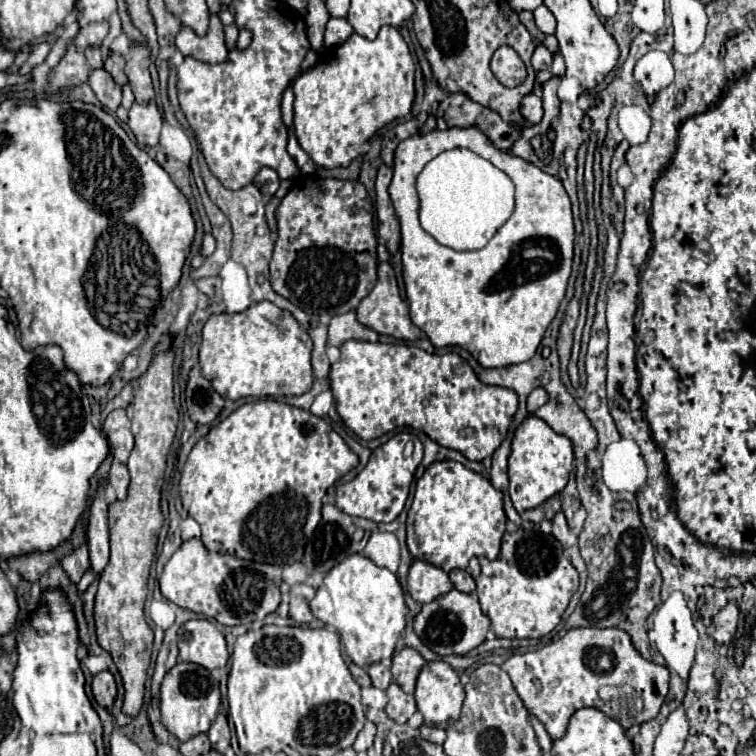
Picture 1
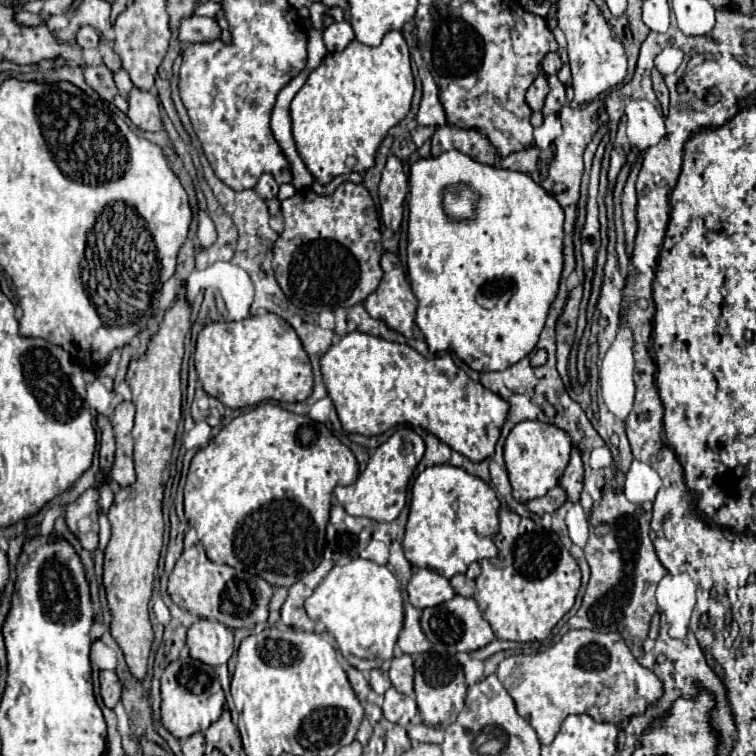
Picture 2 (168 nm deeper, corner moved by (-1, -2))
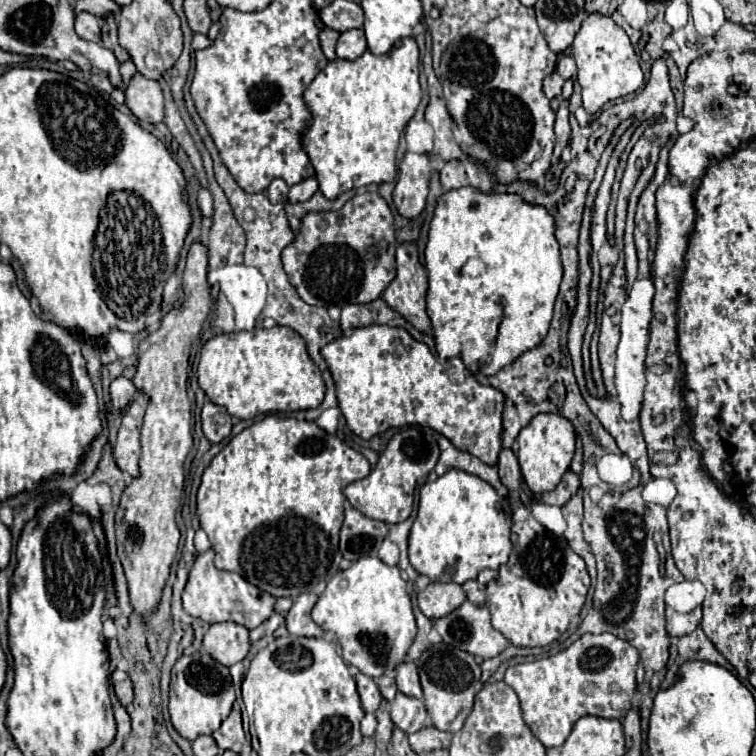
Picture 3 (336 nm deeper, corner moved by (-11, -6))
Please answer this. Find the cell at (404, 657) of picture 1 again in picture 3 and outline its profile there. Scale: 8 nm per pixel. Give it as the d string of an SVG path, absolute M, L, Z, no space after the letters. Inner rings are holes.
M401 663L399 673L397 673L397 689L409 697L423 699L423 691L419 685L419 675L417 675L417 665L415 663Z

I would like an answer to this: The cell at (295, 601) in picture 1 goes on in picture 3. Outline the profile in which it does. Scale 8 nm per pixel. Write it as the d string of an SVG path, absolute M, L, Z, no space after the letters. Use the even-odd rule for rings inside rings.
M301 593L295 601L293 607L287 613L287 629L291 635L299 637L323 637L323 629L311 619L311 609L317 601L317 595L313 593Z

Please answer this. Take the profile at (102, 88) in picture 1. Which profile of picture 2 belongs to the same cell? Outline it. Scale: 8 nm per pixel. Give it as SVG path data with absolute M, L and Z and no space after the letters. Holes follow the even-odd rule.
M101 65L101 67L87 67L85 69L85 81L87 81L87 85L91 89L95 89L107 101L113 101L113 97L117 95L113 73L105 65Z

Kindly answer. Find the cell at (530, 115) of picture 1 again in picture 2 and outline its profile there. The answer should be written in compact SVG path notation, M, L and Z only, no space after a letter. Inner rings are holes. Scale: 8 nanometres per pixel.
M541 73L541 75L531 83L531 87L527 89L527 103L529 103L529 107L531 107L533 111L541 111L547 93L549 93L547 75Z

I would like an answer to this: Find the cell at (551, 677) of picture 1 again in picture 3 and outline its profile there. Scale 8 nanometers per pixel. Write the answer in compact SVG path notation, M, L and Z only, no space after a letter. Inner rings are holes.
M585 633L553 657L509 667L503 681L519 695L523 719L533 735L545 747L557 747L567 739L573 723L585 715L623 721L637 687L637 663L639 653L629 641L611 633Z

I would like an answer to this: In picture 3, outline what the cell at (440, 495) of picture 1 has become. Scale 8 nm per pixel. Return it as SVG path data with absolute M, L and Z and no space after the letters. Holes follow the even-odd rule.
M451 469L443 477L425 483L419 491L419 497L419 513L409 533L409 561L417 573L427 575L431 581L461 585L469 579L477 579L481 569L497 569L499 565L507 563L511 553L511 509L509 501L499 497L489 483L471 473Z

